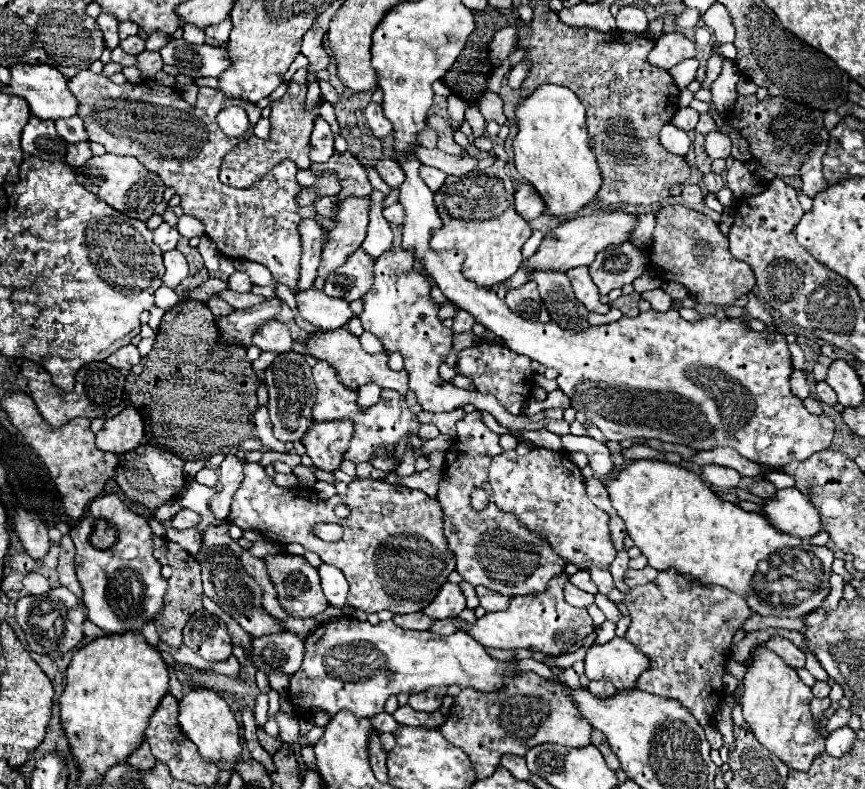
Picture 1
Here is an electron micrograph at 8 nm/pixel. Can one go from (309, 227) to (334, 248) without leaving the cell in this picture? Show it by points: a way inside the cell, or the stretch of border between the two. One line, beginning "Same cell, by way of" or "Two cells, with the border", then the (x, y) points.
Two cells, with the border (318, 275), (318, 268), (321, 264), (323, 247), (325, 246), (325, 243), (328, 241), (329, 232)

